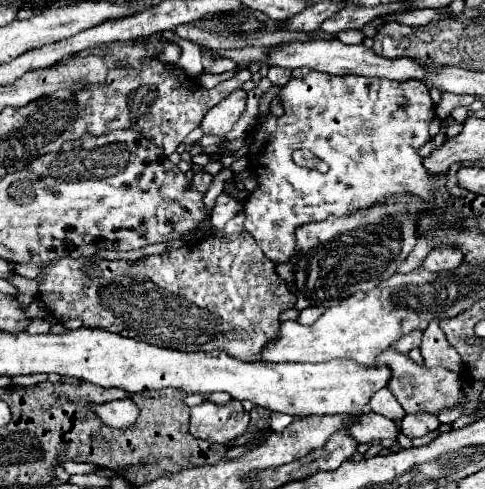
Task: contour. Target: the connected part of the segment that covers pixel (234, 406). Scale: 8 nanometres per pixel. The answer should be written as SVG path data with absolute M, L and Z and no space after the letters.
M236 399L226 405L204 401L202 405L190 409L190 433L198 439L206 439L218 445L226 445L232 439L244 435L248 423L250 415Z

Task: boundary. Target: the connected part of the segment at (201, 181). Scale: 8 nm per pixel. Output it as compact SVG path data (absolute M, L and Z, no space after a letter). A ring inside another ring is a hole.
M196 173L194 175L194 179L192 179L192 185L200 191L200 193L206 193L208 189L210 189L210 185L212 185L212 181L214 181L214 177L210 175L210 173Z

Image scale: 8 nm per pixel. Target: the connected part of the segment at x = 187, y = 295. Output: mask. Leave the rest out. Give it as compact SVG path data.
M236 213L222 231L204 237L196 245L168 249L160 255L144 257L136 263L124 259L106 261L100 257L60 259L42 265L38 273L38 299L64 325L70 319L80 319L82 327L108 329L150 345L176 351L226 351L240 361L252 361L264 345L276 337L280 313L294 309L296 299L290 295L284 281L274 273L274 263L264 257L262 249L244 231L244 213Z

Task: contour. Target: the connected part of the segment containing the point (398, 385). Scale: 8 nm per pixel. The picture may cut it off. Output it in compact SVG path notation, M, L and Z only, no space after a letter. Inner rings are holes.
M388 347L380 353L380 357L376 359L376 365L388 365L388 369L392 369L388 389L400 401L400 405L406 413L428 411L428 413L438 415L438 411L442 407L454 407L462 397L462 385L460 385L458 374L446 371L444 367L418 365L406 353L396 353L396 349L392 349L392 347Z

